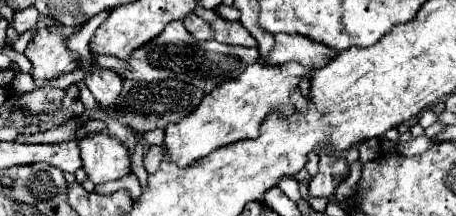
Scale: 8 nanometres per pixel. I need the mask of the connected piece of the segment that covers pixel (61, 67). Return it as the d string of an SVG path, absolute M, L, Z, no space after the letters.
M52 25L52 27L40 27L34 41L26 47L26 57L32 61L32 77L38 85L42 85L46 79L54 79L58 75L70 73L76 67L82 65L82 59L78 53L66 47L66 39L78 33L82 25L66 27L66 25Z

